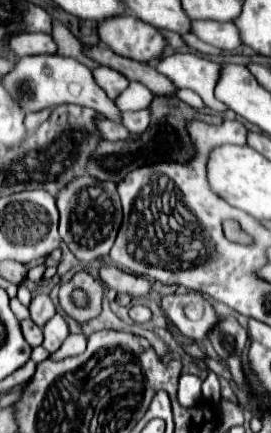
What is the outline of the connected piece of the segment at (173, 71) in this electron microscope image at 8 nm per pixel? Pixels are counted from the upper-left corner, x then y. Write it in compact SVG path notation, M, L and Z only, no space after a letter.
M175 53L163 57L157 63L159 73L169 77L179 89L195 91L213 111L227 111L227 105L217 101L213 95L215 85L221 77L221 69L223 69L221 63L215 63L193 53Z

